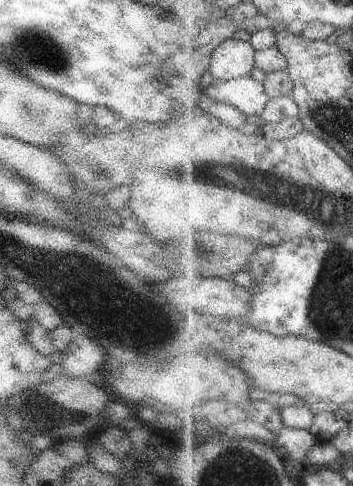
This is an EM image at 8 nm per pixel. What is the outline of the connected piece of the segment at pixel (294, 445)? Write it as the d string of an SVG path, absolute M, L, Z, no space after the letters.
M284 424L284 427L275 434L273 445L281 454L286 451L294 463L300 464L307 460L308 453L314 451L312 447L319 441L314 431L288 427Z

